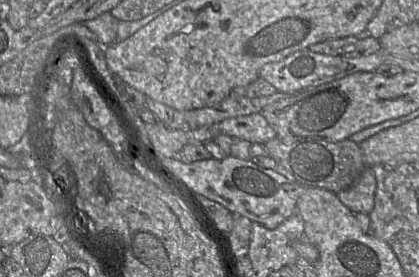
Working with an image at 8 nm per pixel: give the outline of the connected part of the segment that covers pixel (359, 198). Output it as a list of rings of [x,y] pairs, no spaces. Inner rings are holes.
[[[366,167],[351,186],[337,193],[337,195],[352,213],[369,214],[375,204],[376,186],[374,171],[371,167]]]

